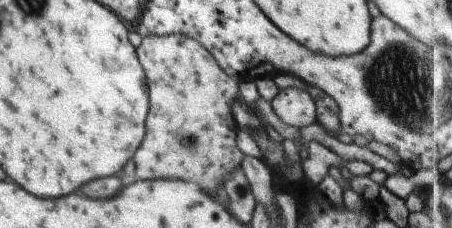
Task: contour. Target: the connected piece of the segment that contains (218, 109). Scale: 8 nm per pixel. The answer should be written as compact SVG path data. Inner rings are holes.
M185 35L143 37L142 43L136 48L136 53L146 71L150 101L150 113L146 121L146 139L142 141L140 149L134 155L136 177L142 181L144 179L194 181L202 185L202 189L206 189L210 197L217 197L216 191L218 187L222 187L224 177L230 171L241 167L244 159L244 154L236 145L236 135L239 130L232 113L234 101L240 102L240 80L226 75L205 47Z

